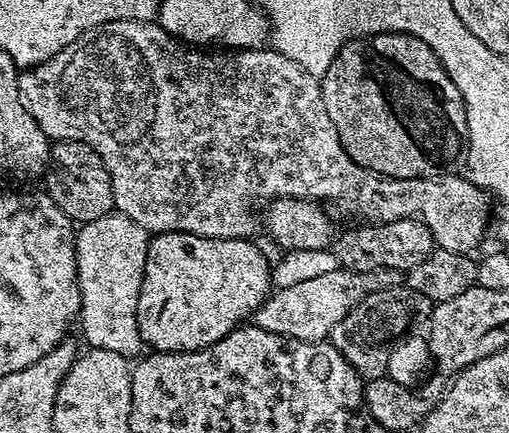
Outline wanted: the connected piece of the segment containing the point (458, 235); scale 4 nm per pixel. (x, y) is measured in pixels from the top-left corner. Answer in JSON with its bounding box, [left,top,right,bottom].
[17,20,491,255]

